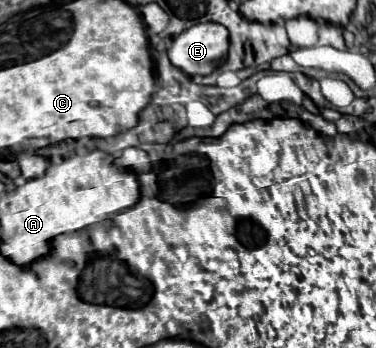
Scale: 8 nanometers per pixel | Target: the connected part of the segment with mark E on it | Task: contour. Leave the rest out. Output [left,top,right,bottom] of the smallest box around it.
[169,22,229,74]

